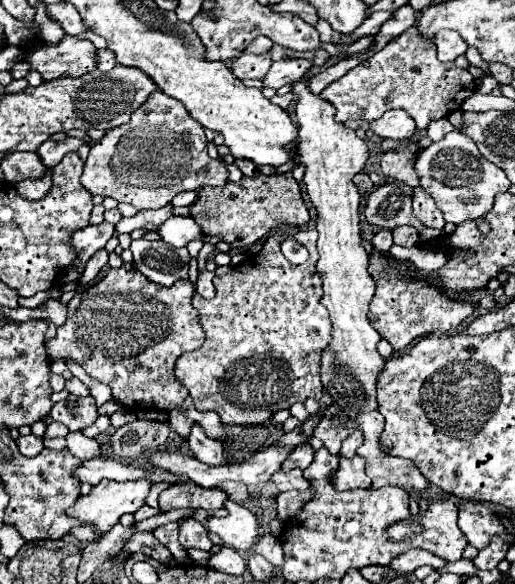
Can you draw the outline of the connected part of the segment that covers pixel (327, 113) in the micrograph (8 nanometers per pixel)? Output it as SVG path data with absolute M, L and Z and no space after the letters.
M309 74L303 80L291 84L291 88L293 88L293 94L297 96L295 108L297 108L299 140L301 140L297 160L305 166L305 176L303 176L305 190L317 210L317 232L319 232L317 268L321 272L323 290L325 290L325 294L321 296L321 304L327 308L329 320L333 326L331 342L321 352L321 382L323 382L325 392L329 392L329 396L333 398L335 404L341 404L355 412L371 412L371 410L377 410L377 400L375 400L377 388L375 386L377 386L377 374L383 368L385 360L377 352L377 342L381 340L381 336L377 334L377 330L371 326L371 322L367 318L369 300L373 298L373 292L375 292L375 282L367 272L367 252L363 248L361 230L359 230L359 198L361 196L353 184L353 176L363 170L369 154L367 154L365 140L357 138L355 130L349 130L335 120L335 108L329 102L325 102L319 96L309 92L307 78L309 78Z

